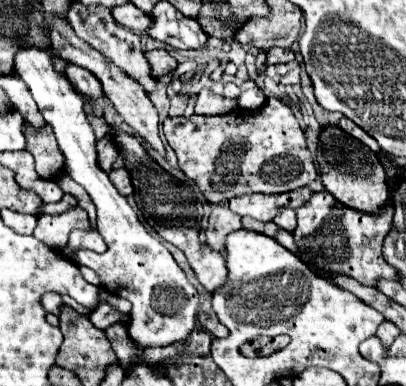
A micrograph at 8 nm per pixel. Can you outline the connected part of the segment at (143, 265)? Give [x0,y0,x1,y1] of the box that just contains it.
[16,48,200,346]

